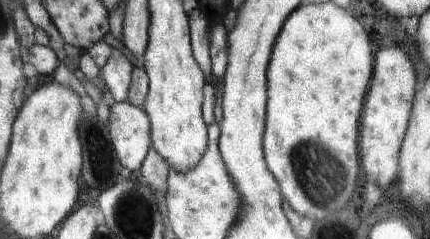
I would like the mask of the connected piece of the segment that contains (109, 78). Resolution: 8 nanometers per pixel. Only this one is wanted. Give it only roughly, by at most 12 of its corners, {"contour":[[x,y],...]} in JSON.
{"contour":[[111,48],[100,69],[115,103],[127,101],[134,65]]}

